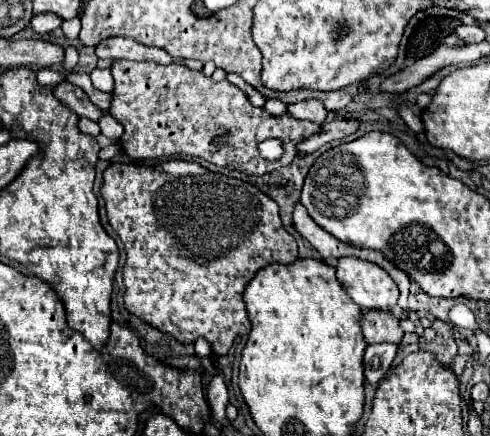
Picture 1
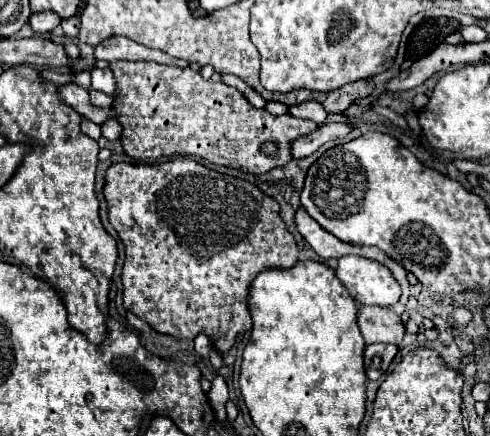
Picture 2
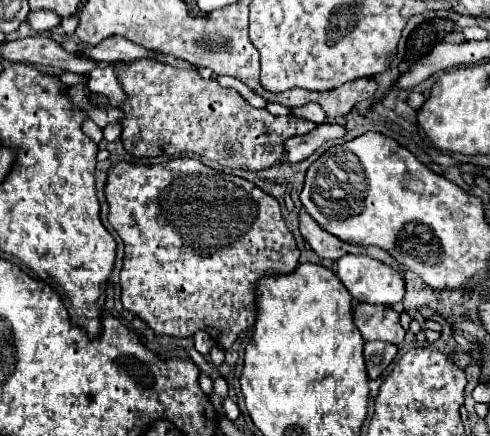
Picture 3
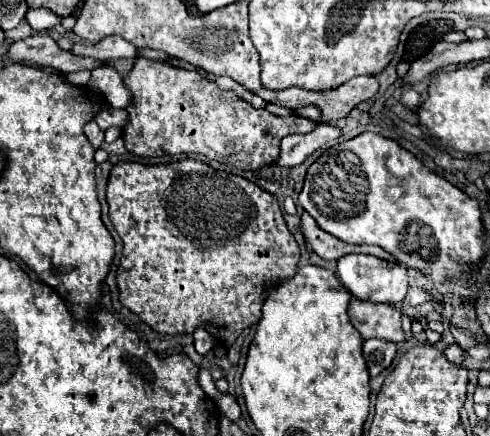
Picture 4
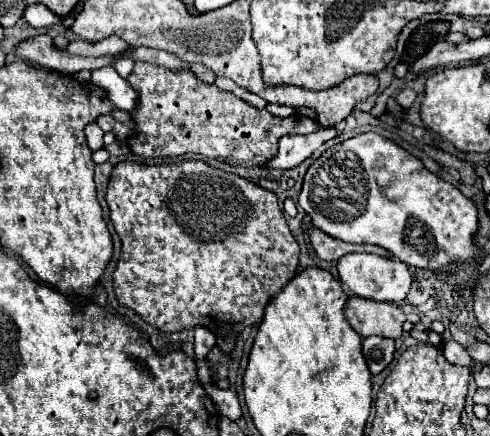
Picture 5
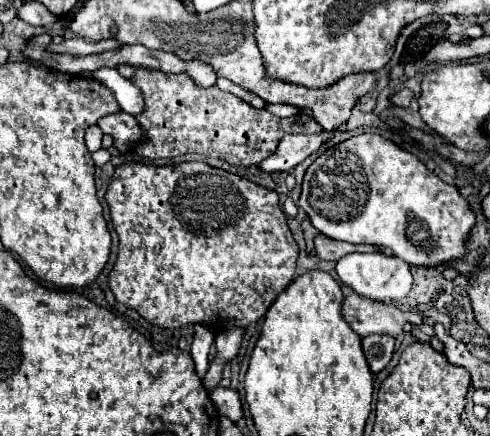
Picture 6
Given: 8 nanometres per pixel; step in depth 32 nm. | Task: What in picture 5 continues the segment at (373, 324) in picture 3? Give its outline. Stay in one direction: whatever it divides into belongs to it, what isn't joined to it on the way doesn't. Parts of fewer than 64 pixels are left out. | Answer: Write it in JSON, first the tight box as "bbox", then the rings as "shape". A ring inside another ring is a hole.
{"bbox":[344,296,406,340],"shape":[[[348,296],[344,314],[350,326],[362,338],[376,334],[396,340],[402,336],[402,324],[406,320],[406,314],[398,306],[366,300],[360,296]]]}

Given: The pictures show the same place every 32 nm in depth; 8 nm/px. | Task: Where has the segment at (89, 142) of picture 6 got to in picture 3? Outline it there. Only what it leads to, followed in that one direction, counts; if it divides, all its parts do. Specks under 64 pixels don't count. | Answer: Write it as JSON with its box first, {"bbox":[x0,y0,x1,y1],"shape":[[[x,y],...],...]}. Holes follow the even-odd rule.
{"bbox":[82,120,102,144],"shape":[[[86,120],[84,126],[82,126],[82,130],[84,130],[84,134],[86,134],[94,144],[100,144],[100,140],[102,140],[102,130],[100,130],[92,120]]]}

